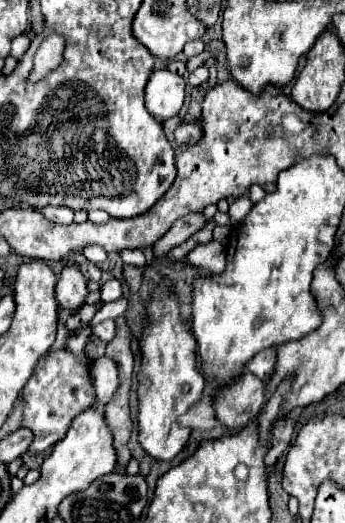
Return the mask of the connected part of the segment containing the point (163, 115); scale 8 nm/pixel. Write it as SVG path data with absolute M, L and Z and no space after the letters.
M168 69L154 71L144 93L146 93L146 109L152 117L164 121L182 109L184 103L184 79Z

